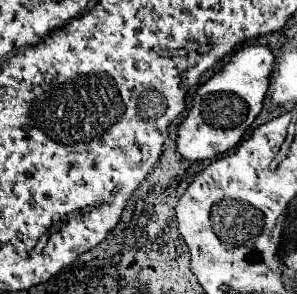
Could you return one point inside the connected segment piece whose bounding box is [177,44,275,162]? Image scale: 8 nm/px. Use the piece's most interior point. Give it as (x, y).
(223, 108)

